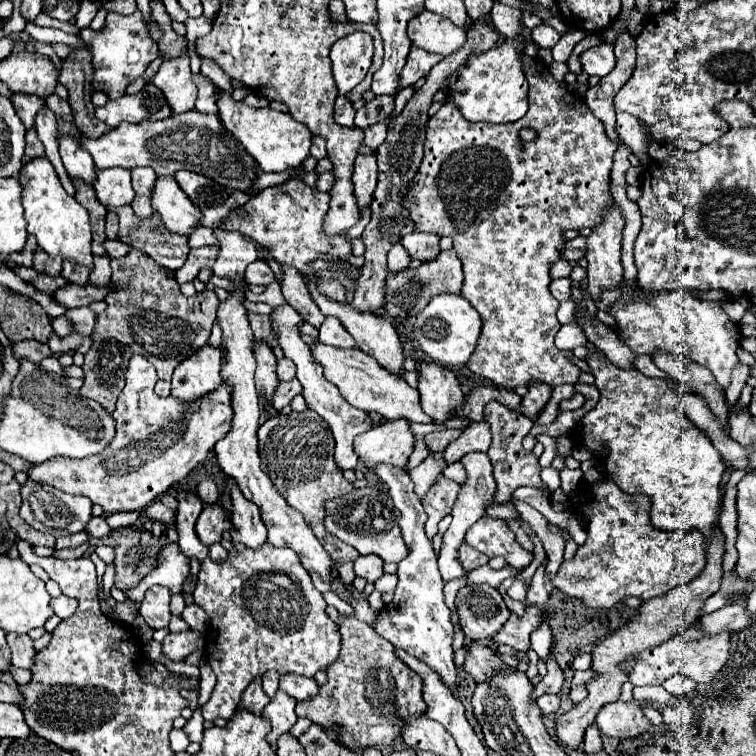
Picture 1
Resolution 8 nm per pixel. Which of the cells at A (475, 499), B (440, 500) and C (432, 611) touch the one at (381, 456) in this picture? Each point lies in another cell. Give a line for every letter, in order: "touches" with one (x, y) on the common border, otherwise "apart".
A: apart
B: apart
C: touches (388, 464)

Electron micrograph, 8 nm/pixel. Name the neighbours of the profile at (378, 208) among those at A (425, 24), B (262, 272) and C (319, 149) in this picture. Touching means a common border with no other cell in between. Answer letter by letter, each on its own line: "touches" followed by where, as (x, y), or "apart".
A: touches (461, 45)
B: apart
C: apart

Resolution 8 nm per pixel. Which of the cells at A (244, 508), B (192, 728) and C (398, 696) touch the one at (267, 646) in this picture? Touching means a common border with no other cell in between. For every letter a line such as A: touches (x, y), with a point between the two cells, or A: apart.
A: touches (256, 549)
B: touches (202, 714)
C: touches (340, 645)

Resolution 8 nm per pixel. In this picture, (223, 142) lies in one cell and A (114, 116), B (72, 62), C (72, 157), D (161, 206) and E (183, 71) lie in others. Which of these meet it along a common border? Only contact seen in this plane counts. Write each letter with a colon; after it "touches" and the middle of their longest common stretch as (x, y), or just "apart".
A: touches (140, 122)
B: touches (97, 137)
C: touches (88, 152)
D: touches (165, 175)
E: touches (183, 112)

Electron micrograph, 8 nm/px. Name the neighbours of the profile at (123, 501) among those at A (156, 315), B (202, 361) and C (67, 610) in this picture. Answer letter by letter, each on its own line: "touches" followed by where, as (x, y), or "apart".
A: touches (124, 378)
B: touches (195, 399)
C: apart

